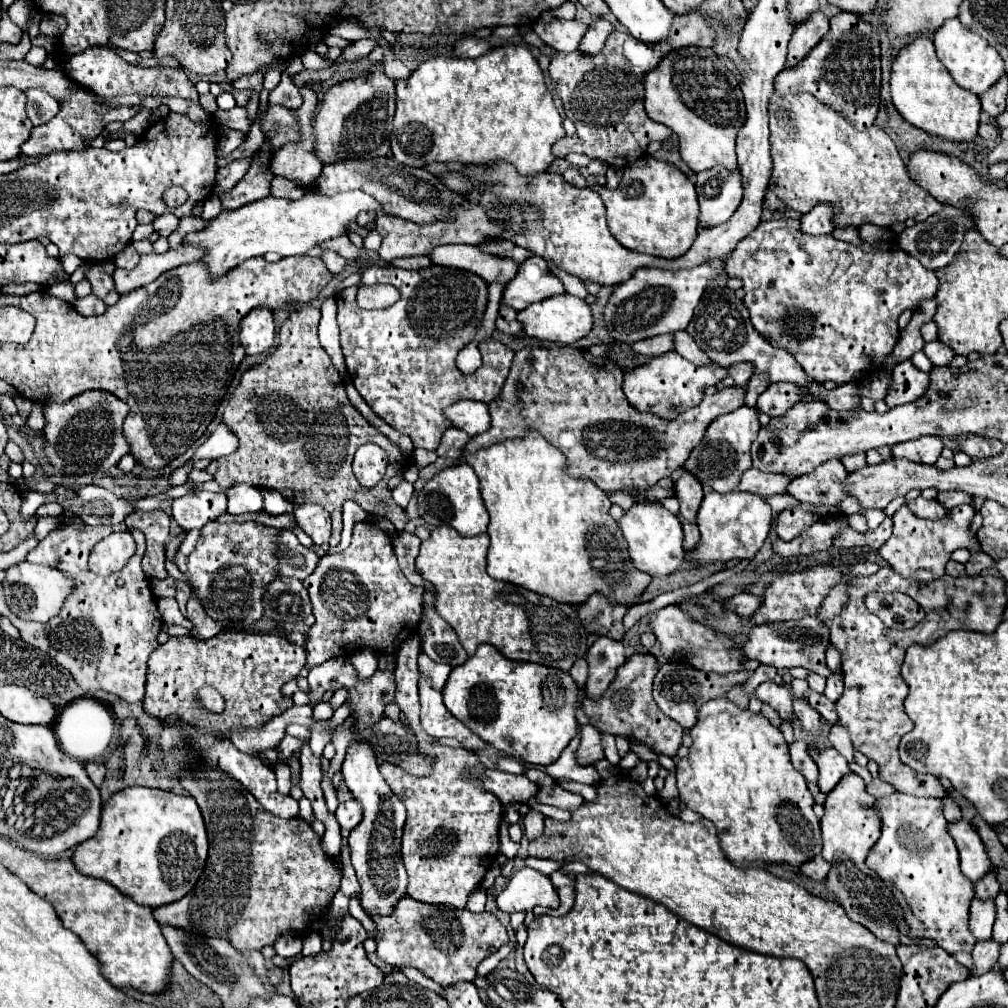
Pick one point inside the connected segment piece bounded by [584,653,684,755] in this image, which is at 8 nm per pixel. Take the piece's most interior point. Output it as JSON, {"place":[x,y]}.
{"place":[627,708]}

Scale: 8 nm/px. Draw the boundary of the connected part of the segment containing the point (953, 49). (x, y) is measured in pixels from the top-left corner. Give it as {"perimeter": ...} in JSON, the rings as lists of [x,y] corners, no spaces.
{"perimeter":[[[950,19],[946,21],[936,33],[934,33],[934,45],[936,45],[936,53],[938,59],[946,65],[946,69],[950,71],[950,75],[954,77],[954,81],[962,87],[968,89],[974,95],[982,95],[984,91],[988,91],[1006,71],[1004,71],[1004,61],[1002,57],[994,51],[994,47],[990,47],[982,37],[978,37],[976,33],[972,33],[970,29],[966,29],[958,19]]]}

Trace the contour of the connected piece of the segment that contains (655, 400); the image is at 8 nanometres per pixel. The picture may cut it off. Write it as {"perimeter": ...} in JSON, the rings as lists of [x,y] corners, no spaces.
{"perimeter":[[[670,351],[670,353],[654,357],[650,363],[638,367],[636,371],[626,373],[624,375],[624,393],[632,407],[654,413],[666,421],[672,421],[674,415],[684,413],[692,405],[698,405],[702,391],[708,385],[716,385],[724,377],[726,377],[726,369],[716,363],[694,369],[694,363],[680,357],[676,351]]]}

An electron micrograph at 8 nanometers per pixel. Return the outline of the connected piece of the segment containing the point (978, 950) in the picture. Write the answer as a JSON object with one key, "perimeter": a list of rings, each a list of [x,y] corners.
{"perimeter":[[[994,939],[978,941],[974,951],[972,951],[972,957],[974,957],[974,963],[976,963],[976,969],[972,969],[972,973],[980,975],[980,973],[990,971],[998,961],[998,953],[1000,953],[998,941],[994,941]]]}

